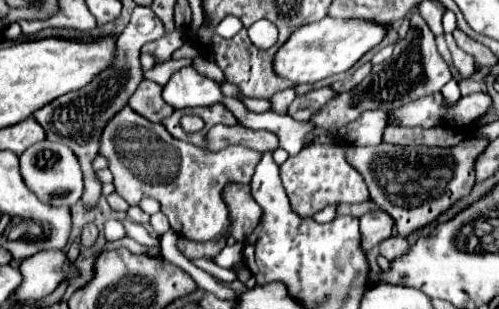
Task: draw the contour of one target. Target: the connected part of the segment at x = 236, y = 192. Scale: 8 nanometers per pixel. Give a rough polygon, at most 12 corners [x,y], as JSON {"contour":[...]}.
{"contour":[[227,186],[231,236],[237,242],[259,224],[263,210],[249,186]]}

